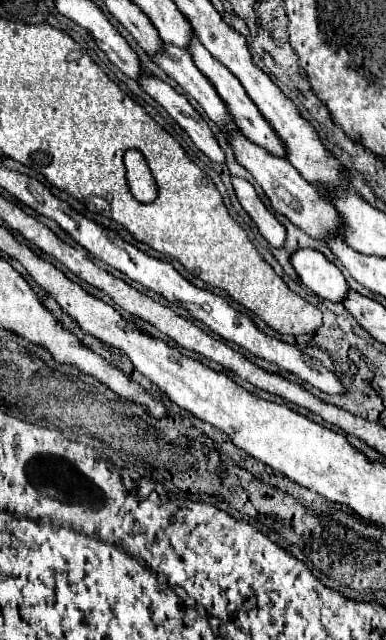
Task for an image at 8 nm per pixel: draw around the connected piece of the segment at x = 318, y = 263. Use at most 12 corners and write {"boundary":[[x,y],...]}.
{"boundary":[[316,249],[290,255],[302,283],[318,297],[340,303],[348,283]]}

